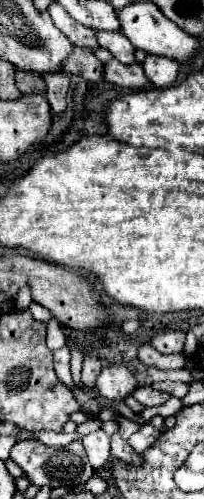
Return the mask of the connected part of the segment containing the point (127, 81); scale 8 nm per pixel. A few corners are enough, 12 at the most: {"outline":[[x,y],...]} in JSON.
{"outline":[[104,63],[102,77],[120,87],[148,85],[140,63]]}

